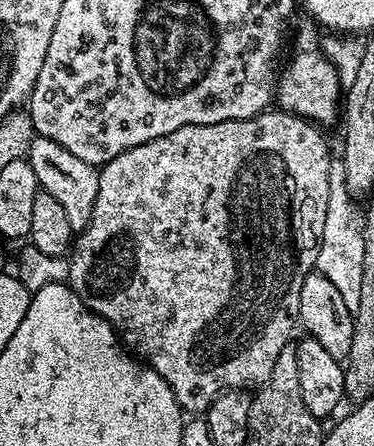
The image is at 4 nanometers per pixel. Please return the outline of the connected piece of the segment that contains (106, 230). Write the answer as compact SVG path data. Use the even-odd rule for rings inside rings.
M269 108L264 113L253 118L247 118L246 120L226 120L218 124L183 126L166 136L158 136L146 144L138 144L134 148L130 148L126 152L114 156L114 160L110 160L106 165L99 167L98 200L94 200L94 212L90 212L90 224L86 224L86 228L79 231L78 237L74 242L74 249L67 259L68 276L66 281L75 290L76 295L80 297L82 304L86 304L86 308L90 308L96 314L100 314L112 325L121 343L135 357L151 366L154 372L158 372L158 376L162 376L162 380L166 380L166 384L170 384L170 392L174 392L180 409L185 412L191 412L191 410L196 410L192 412L207 411L210 403L226 390L243 390L245 388L260 387L270 376L270 371L274 368L274 360L278 360L278 352L285 350L293 341L292 329L297 329L298 319L300 317L300 313L298 312L298 295L302 293L302 280L306 280L306 276L313 273L316 257L319 252L320 238L323 236L323 225L326 224L327 177L330 173L332 158L328 154L328 146L324 143L323 136L316 130L319 129L306 118L299 118L297 114L290 114L288 111L279 108Z

